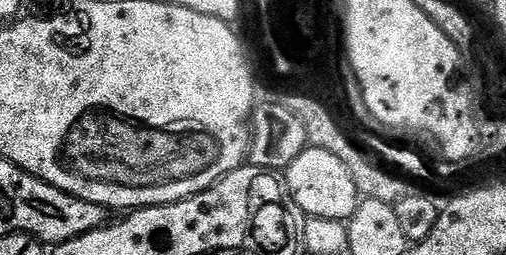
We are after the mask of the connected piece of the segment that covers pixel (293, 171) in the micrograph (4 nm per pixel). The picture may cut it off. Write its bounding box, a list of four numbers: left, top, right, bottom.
[285,147,360,220]

